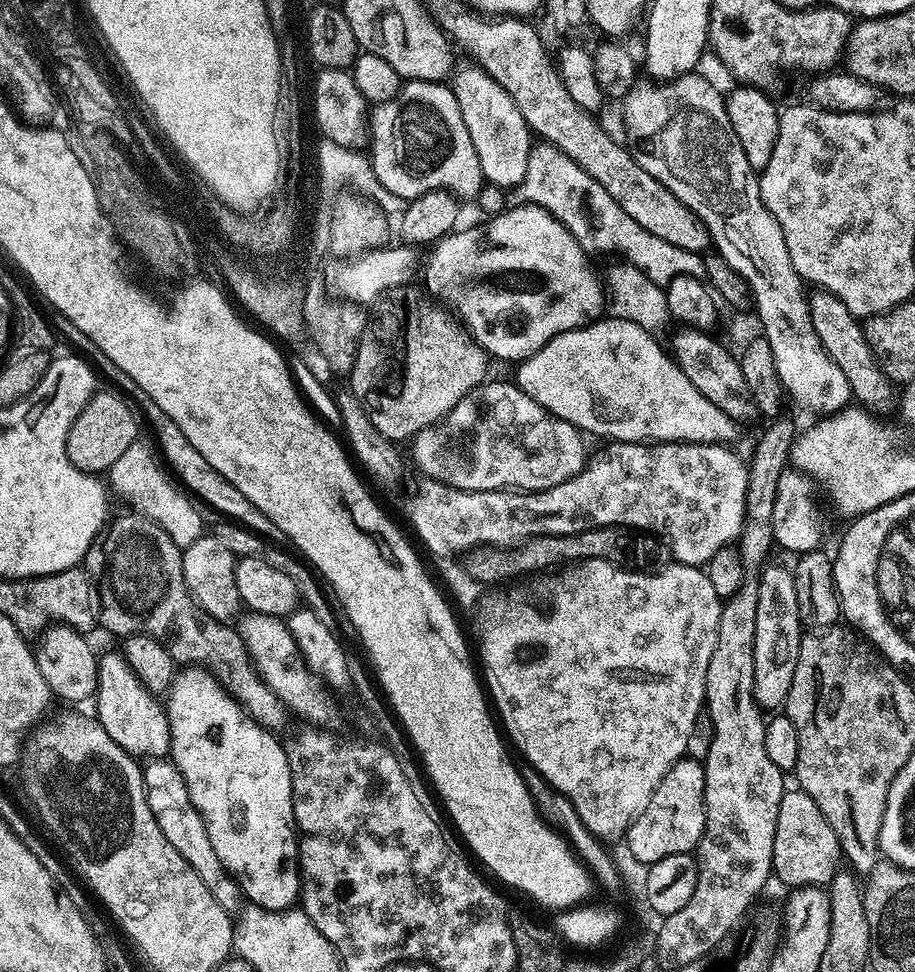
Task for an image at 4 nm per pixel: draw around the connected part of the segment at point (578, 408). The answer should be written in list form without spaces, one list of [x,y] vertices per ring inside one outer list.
[[[597,318],[591,324],[558,334],[542,350],[519,361],[514,383],[551,416],[562,418],[581,433],[605,436],[608,442],[622,444],[723,444],[731,445],[737,421],[727,416],[706,394],[698,394],[694,382],[682,374],[671,355],[655,340],[649,329],[629,320]]]

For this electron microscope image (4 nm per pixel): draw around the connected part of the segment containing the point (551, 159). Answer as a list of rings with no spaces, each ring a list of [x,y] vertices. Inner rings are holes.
[[[540,142],[528,155],[526,178],[522,178],[520,187],[515,189],[517,201],[544,208],[562,227],[578,241],[585,253],[617,252],[635,268],[640,268],[654,283],[666,286],[676,276],[704,276],[703,255],[690,250],[682,250],[682,246],[670,246],[670,242],[650,234],[582,166],[578,166],[566,154],[562,154],[553,144]]]

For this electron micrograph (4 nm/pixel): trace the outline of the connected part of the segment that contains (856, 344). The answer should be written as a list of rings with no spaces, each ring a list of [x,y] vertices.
[[[825,291],[815,294],[811,297],[809,305],[815,333],[818,334],[823,348],[830,354],[831,360],[838,366],[838,370],[842,370],[846,382],[850,382],[852,400],[873,413],[884,414],[880,412],[886,411],[891,406],[894,384],[881,370],[880,363],[876,361],[876,356],[870,350],[863,325],[834,295]]]

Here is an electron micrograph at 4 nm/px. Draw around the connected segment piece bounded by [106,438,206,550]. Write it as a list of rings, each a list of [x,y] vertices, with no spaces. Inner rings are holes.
[[[137,438],[130,450],[126,450],[126,454],[122,454],[122,458],[118,458],[118,462],[114,462],[114,466],[108,469],[106,480],[111,491],[115,495],[117,492],[132,507],[129,509],[135,515],[153,520],[159,528],[166,530],[166,534],[170,534],[170,542],[183,550],[205,535],[204,520],[195,508],[197,505],[193,497],[183,487],[178,486],[177,481],[166,471],[157,449],[153,445],[152,448],[144,438]]]

